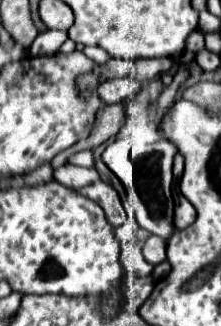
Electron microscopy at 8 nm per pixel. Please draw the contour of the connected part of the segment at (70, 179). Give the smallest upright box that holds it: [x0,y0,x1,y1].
[55,165,99,189]

